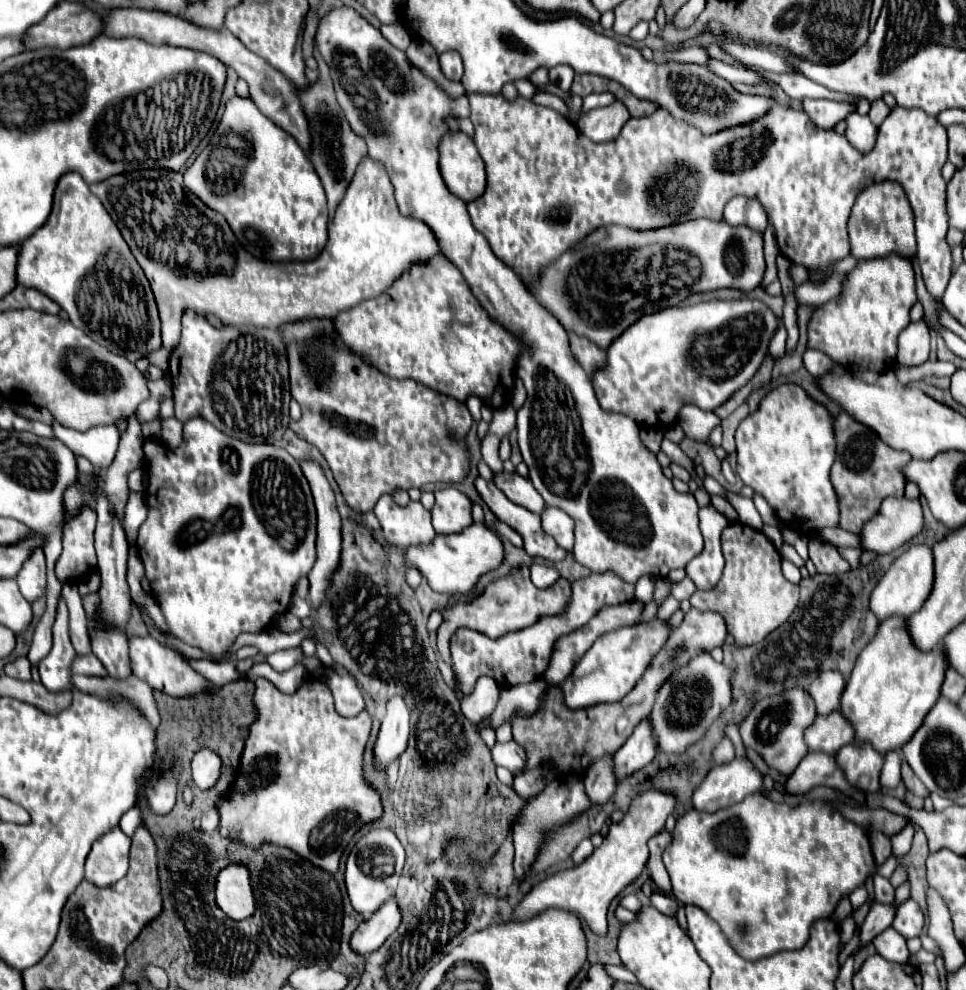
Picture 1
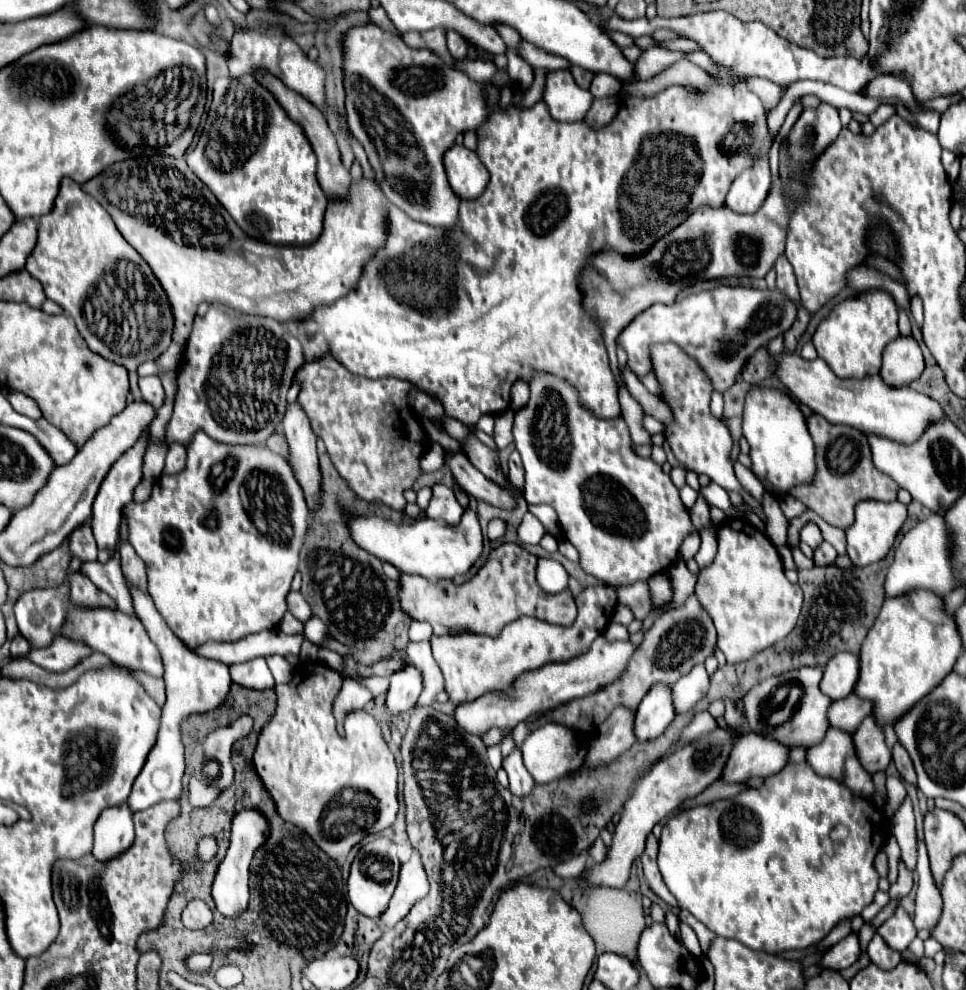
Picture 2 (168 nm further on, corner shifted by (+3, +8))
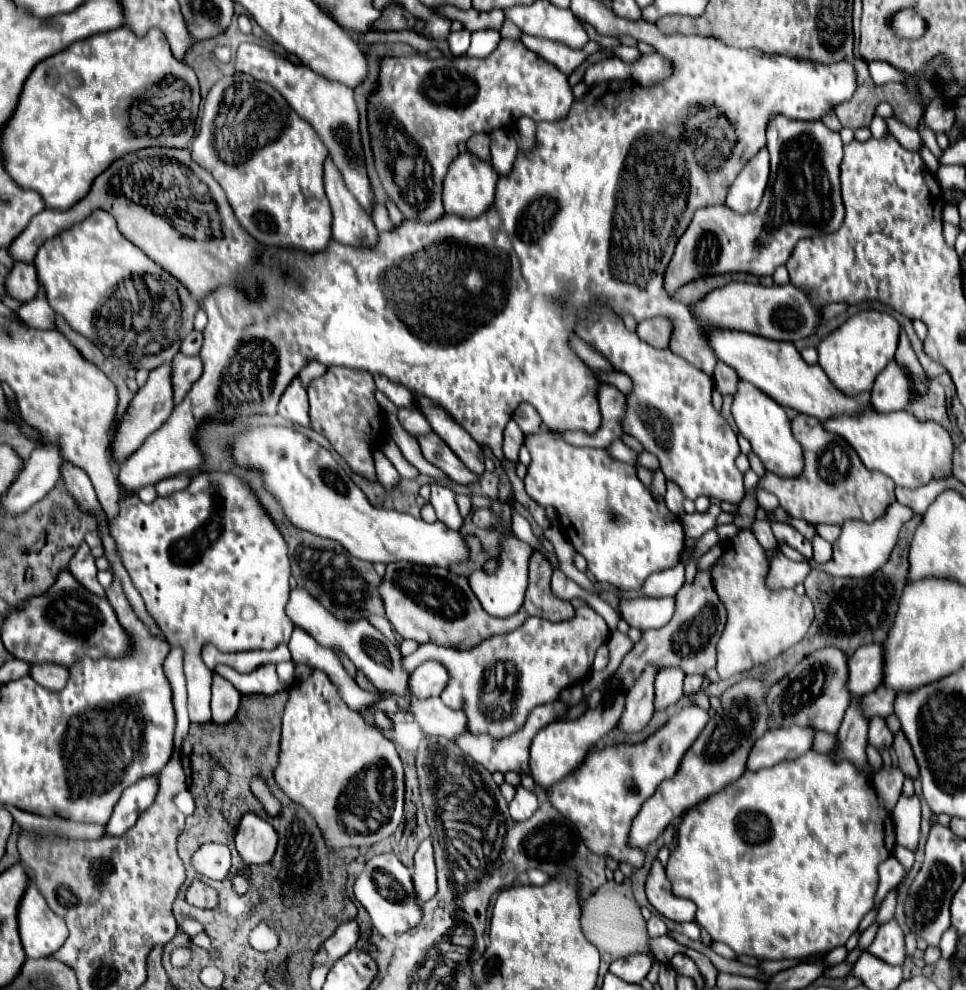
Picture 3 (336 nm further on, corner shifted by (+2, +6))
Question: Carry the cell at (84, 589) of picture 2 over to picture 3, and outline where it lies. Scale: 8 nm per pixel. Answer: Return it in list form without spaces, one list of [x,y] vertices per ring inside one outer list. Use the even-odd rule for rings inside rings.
[[[81,544],[79,546],[79,552],[75,552],[75,556],[71,558],[69,572],[75,576],[75,580],[79,580],[79,584],[83,584],[83,588],[87,588],[89,592],[97,594],[99,598],[105,598],[105,590],[97,582],[95,558],[91,556],[87,544]]]

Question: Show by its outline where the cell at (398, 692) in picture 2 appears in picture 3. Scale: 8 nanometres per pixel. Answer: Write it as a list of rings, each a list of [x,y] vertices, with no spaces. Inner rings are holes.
[[[425,662],[409,676],[409,692],[415,698],[439,696],[447,684],[447,670],[439,662]]]

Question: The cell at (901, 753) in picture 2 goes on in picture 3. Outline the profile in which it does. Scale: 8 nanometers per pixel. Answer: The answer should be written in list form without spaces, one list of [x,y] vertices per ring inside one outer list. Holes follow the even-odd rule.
[[[899,732],[893,740],[893,748],[895,748],[895,754],[897,754],[897,766],[901,768],[901,772],[909,778],[917,778],[919,776],[919,768],[915,764],[915,758],[913,758],[913,752],[911,752],[911,746],[907,744],[907,738],[903,738],[903,732]]]

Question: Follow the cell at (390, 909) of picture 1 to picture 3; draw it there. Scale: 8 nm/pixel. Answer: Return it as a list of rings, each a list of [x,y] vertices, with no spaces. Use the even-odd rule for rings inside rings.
[[[423,840],[419,850],[415,852],[415,866],[413,866],[413,888],[415,888],[415,898],[419,904],[427,902],[429,898],[435,896],[437,884],[435,884],[435,860],[433,860],[433,846],[431,840]]]

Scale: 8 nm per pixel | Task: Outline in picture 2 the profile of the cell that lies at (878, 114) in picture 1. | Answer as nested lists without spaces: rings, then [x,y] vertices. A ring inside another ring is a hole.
[[[878,106],[878,110],[870,116],[870,122],[874,124],[874,126],[880,126],[882,122],[886,122],[888,118],[892,118],[896,114],[896,108],[894,106]]]

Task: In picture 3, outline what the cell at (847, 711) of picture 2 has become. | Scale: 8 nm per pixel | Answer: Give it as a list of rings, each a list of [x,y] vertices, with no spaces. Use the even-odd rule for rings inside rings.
[[[879,686],[877,690],[861,698],[861,714],[865,718],[873,718],[873,716],[887,718],[889,714],[893,714],[893,700],[895,700],[895,692]]]

